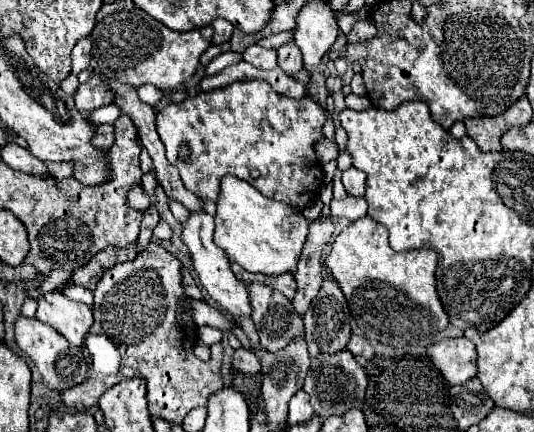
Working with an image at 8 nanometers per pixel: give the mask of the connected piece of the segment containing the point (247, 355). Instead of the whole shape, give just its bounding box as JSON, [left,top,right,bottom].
[232,349,260,375]

